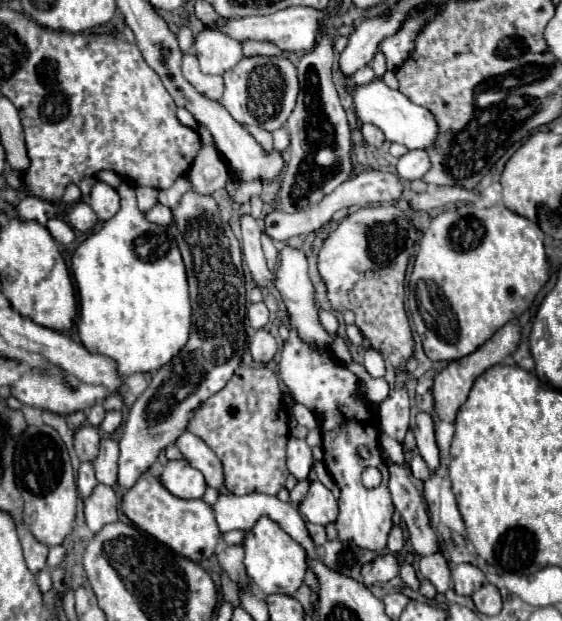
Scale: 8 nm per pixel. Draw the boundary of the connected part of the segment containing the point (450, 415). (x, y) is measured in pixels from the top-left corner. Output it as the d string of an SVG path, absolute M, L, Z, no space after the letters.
M510 322L506 326L502 326L486 344L482 344L476 352L472 352L470 356L464 356L464 358L458 358L454 362L450 362L444 370L440 370L436 376L434 376L434 386L432 386L432 396L434 396L434 408L436 408L436 414L440 420L444 422L454 422L456 418L456 412L458 408L466 402L468 398L468 392L474 384L474 380L486 372L490 366L494 364L500 364L506 356L510 356L516 346L520 342L520 326Z

